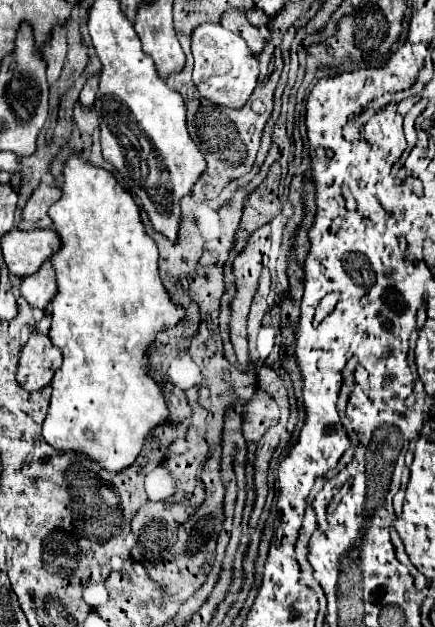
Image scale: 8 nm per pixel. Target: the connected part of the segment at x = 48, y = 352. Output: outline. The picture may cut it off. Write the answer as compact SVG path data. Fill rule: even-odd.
M45 315L35 325L29 343L21 351L17 381L27 393L45 389L51 383L53 373L61 367L63 361L61 349L55 347L49 339L49 321L51 315Z

